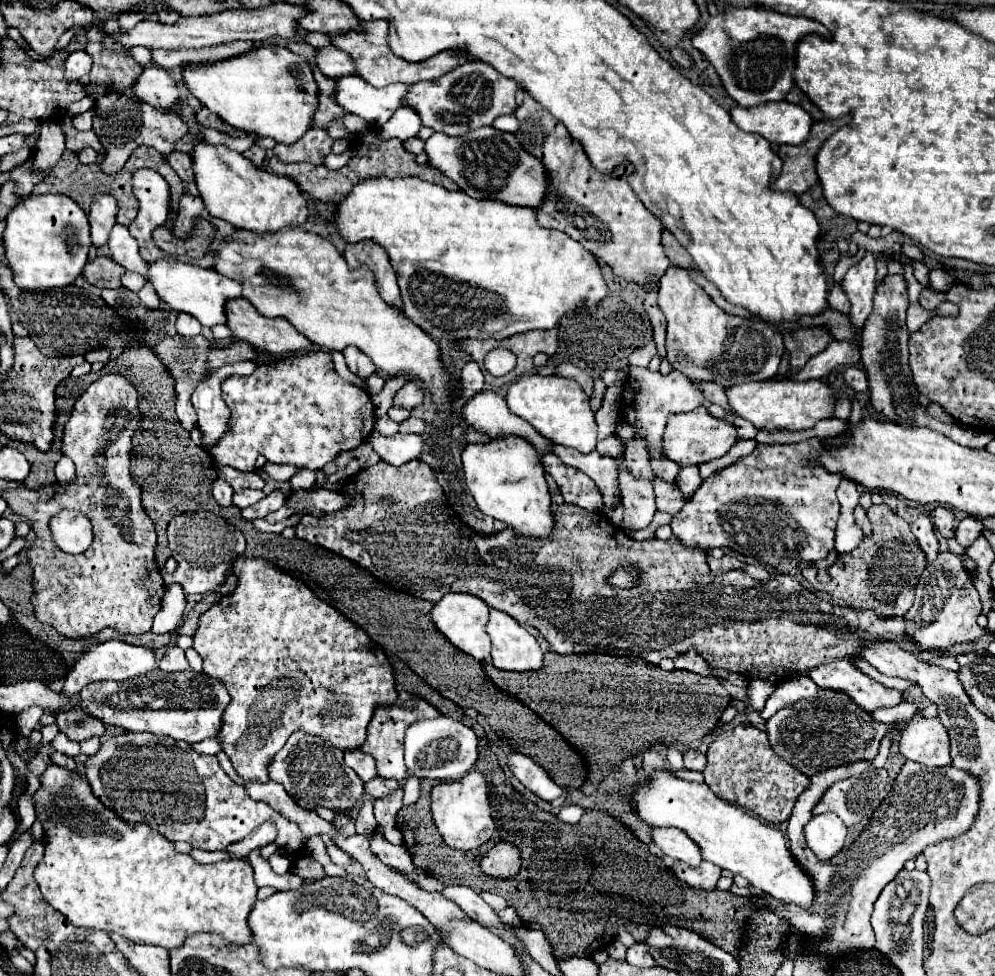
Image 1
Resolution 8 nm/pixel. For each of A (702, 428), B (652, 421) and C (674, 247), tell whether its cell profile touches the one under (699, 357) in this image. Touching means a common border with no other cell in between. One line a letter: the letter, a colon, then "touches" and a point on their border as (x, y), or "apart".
A: apart
B: touches (682, 374)
C: touches (680, 267)

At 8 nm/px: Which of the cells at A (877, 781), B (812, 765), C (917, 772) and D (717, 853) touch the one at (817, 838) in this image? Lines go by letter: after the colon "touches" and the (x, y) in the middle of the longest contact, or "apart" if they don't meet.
A: touches (836, 814)
B: apart
C: touches (810, 849)
D: apart

